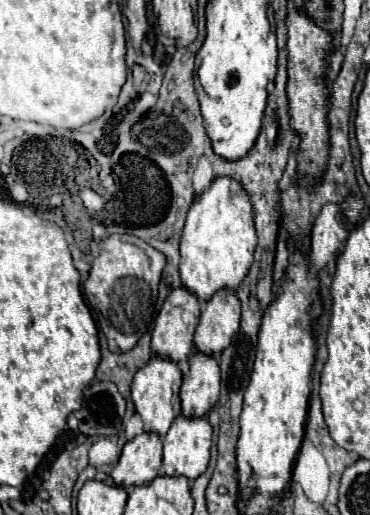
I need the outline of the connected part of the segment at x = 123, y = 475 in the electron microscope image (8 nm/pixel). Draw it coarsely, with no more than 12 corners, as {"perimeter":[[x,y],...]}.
{"perimeter":[[136,435],[112,471],[116,485],[152,481],[162,467],[162,437]]}

